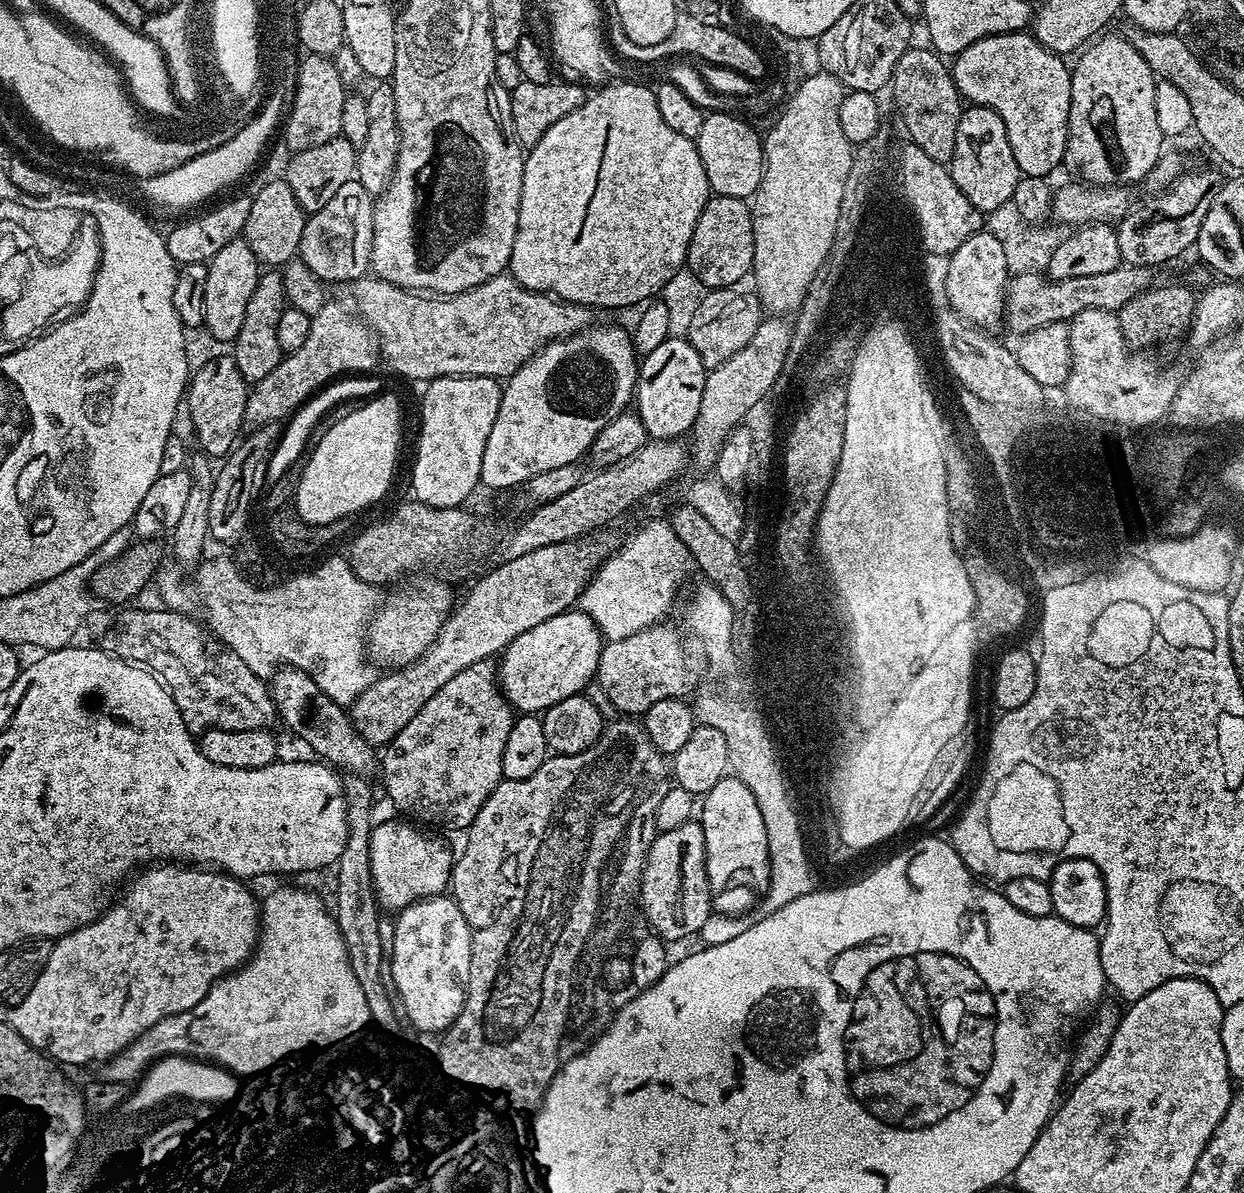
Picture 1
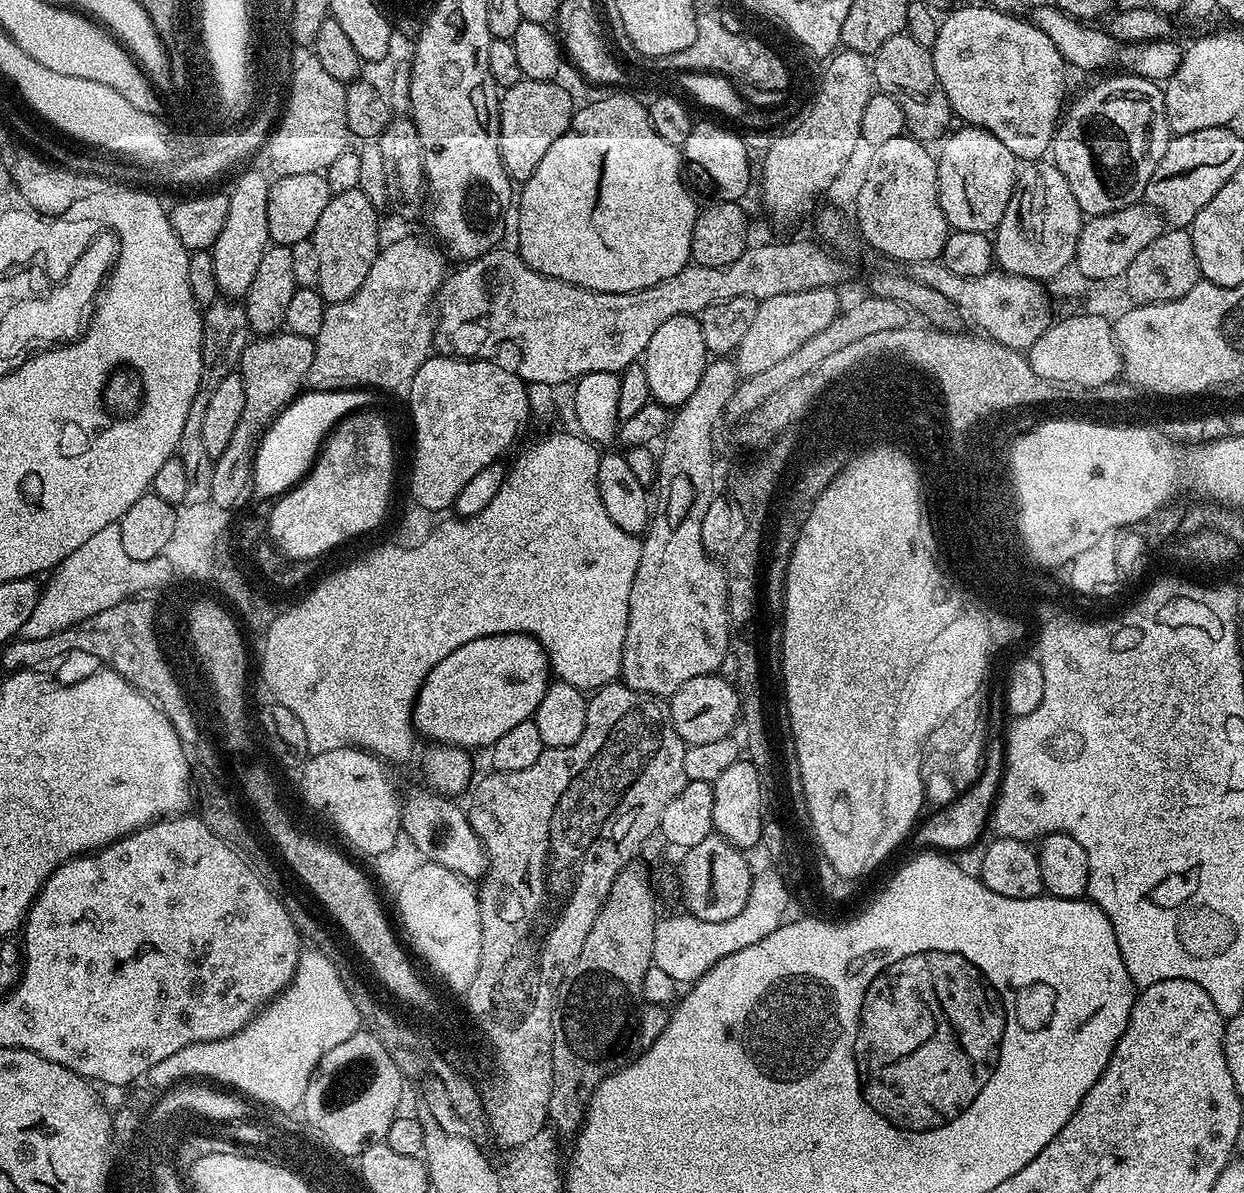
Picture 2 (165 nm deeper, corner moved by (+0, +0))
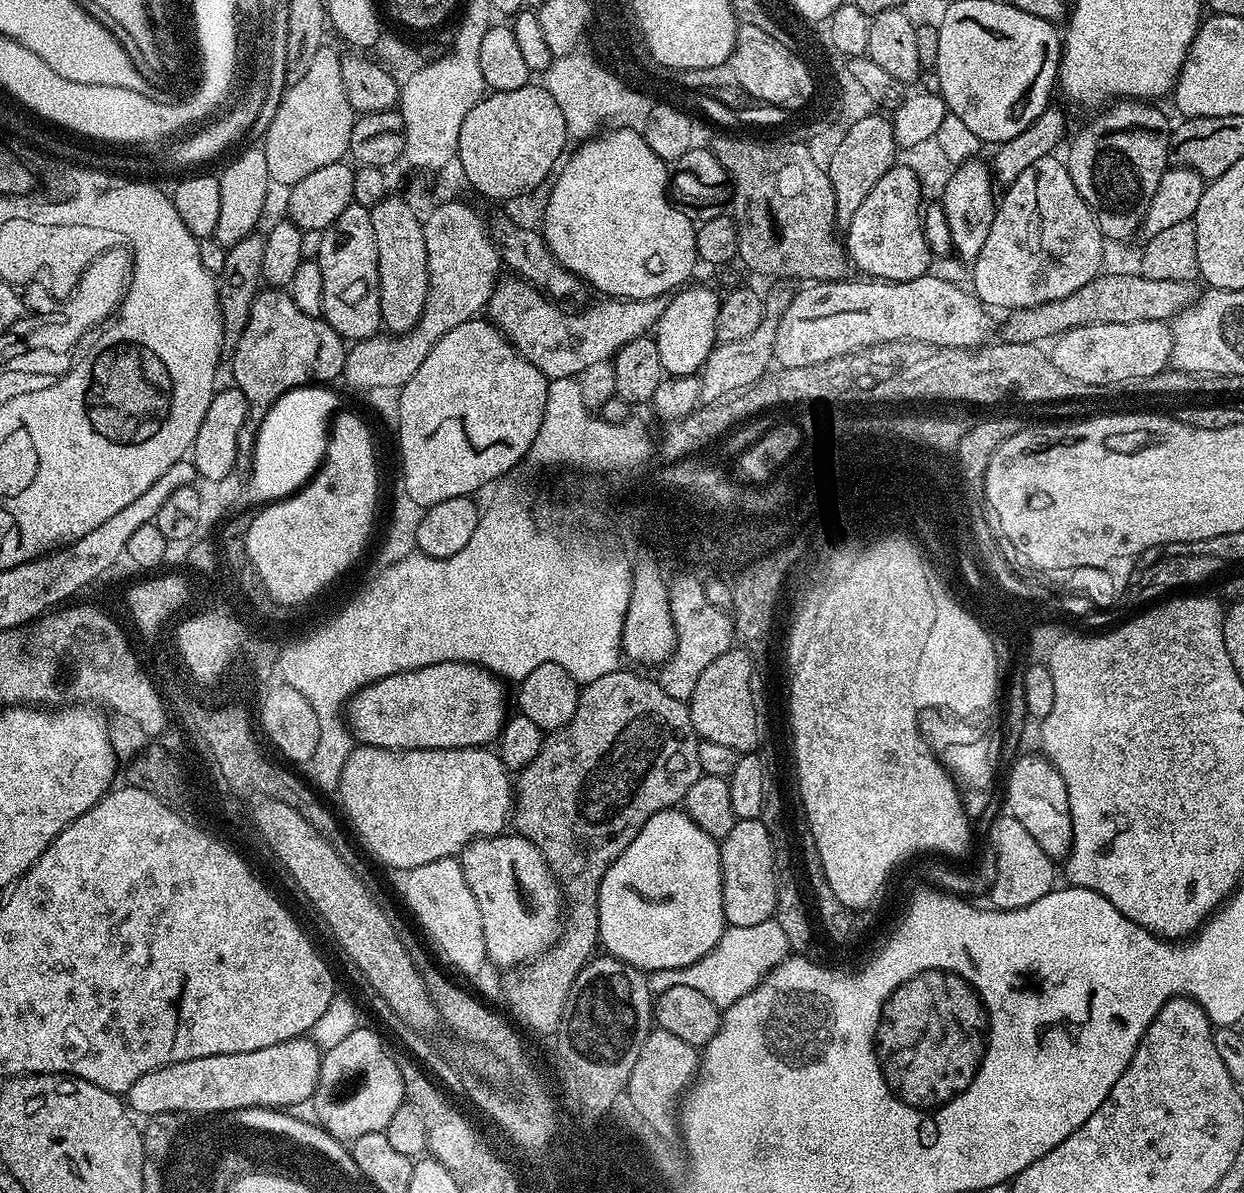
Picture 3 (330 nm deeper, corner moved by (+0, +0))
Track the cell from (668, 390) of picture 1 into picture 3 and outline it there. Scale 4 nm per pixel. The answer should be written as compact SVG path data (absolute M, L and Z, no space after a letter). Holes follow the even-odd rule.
M695 284L681 287L669 299L654 329L658 358L669 376L697 375L718 343L716 319L722 299L721 293L716 293L714 289L707 288L704 284Z

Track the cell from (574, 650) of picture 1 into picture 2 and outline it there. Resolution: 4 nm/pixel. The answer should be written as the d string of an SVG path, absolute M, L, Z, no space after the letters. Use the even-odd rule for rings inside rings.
M521 632L483 636L458 646L430 670L416 695L412 722L415 731L429 736L429 741L488 750L518 722L535 717L549 683L548 655L534 637Z

